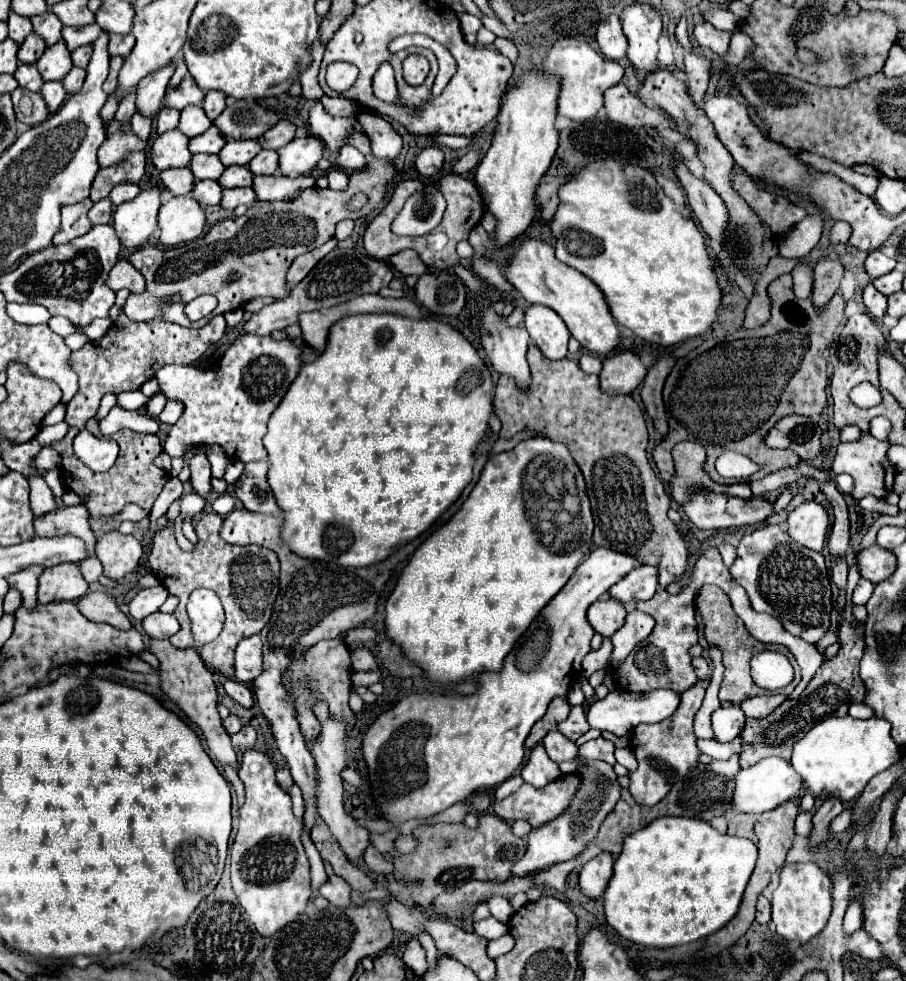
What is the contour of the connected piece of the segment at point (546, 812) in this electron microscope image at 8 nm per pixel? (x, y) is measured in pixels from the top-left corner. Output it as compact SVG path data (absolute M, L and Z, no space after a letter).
M565 775L541 789L523 783L519 791L511 793L503 801L493 801L491 809L507 823L527 819L531 827L541 827L543 823L555 819L567 809L569 799L577 791L577 785L579 785L577 775Z

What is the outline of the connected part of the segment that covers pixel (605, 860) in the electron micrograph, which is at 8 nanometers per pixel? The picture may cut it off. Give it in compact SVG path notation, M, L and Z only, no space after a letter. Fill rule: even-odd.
M599 853L579 873L579 887L591 899L601 899L613 871L615 857L611 853Z

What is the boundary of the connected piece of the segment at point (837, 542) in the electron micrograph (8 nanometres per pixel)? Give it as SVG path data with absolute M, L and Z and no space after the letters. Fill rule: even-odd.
M827 481L821 489L833 507L835 523L833 523L831 537L829 537L829 551L831 551L831 559L837 561L837 559L845 557L845 553L849 549L849 513L847 513L845 497L839 493L839 489L835 487L833 481Z

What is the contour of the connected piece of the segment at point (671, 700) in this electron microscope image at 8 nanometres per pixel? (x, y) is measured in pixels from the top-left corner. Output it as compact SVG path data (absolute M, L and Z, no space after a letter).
M615 689L605 699L589 705L587 721L593 729L611 731L615 735L627 735L639 723L659 723L659 721L667 719L677 709L677 705L679 705L679 695L669 691L669 689L657 689L657 691L651 691L651 693L641 693L641 695Z

